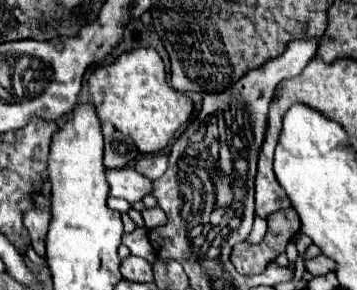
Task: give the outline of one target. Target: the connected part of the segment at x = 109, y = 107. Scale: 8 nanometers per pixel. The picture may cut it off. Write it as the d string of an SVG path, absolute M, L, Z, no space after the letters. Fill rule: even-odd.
M153 47L121 53L111 65L95 69L89 77L89 91L99 119L111 121L117 131L129 135L141 153L163 151L193 113L193 101L169 85L163 59Z

